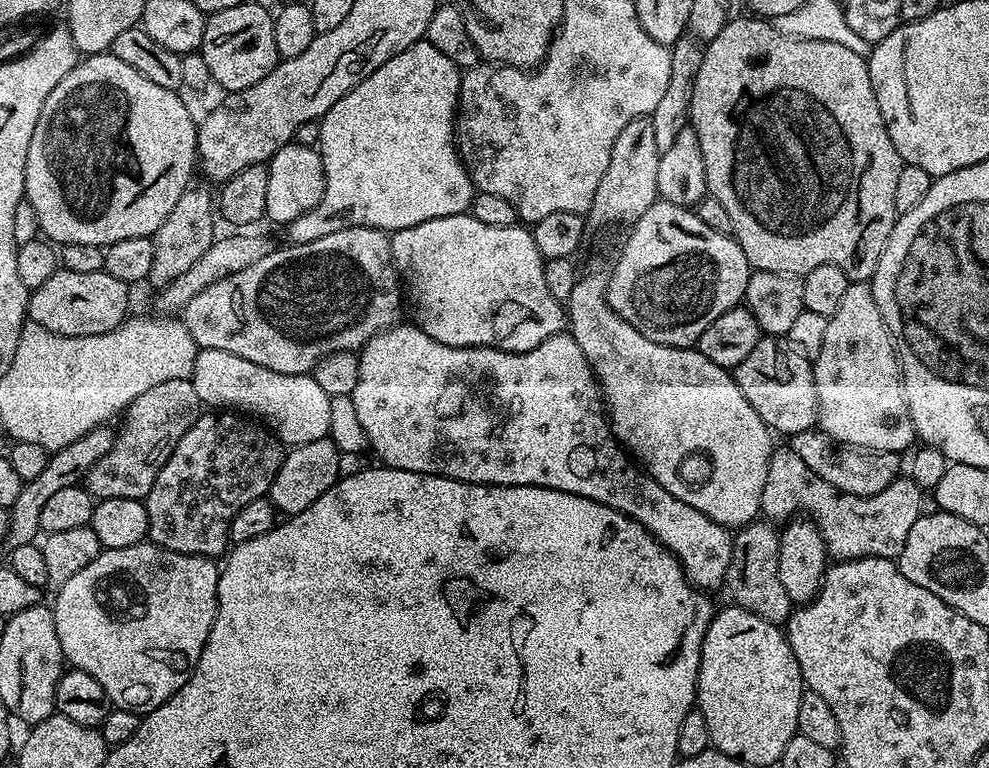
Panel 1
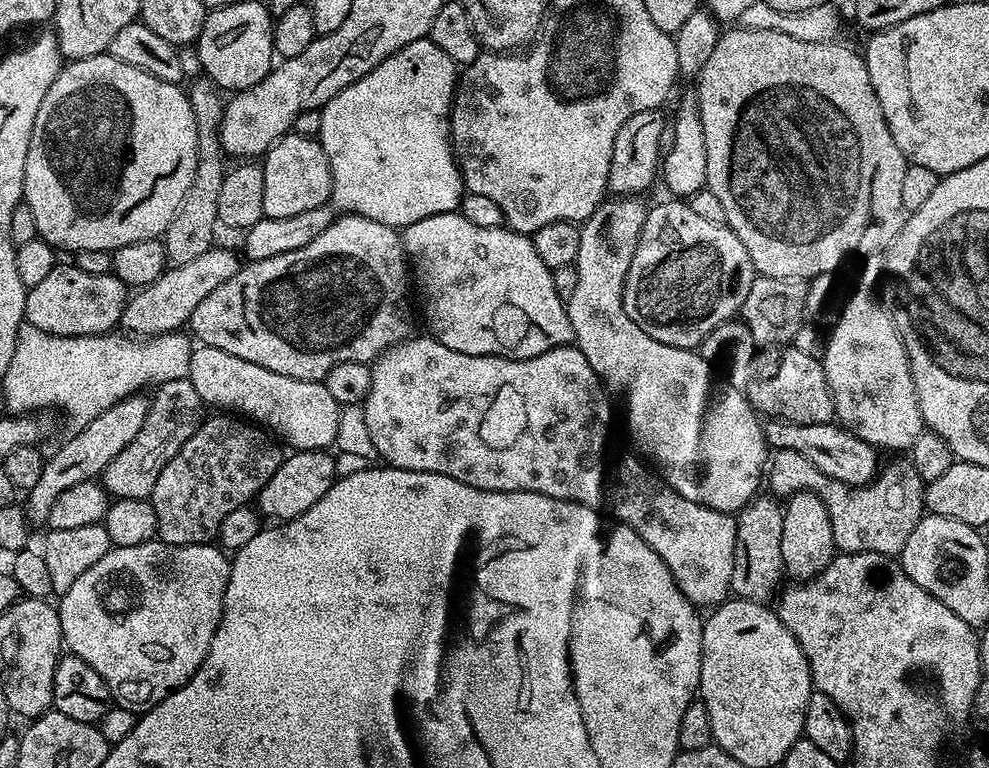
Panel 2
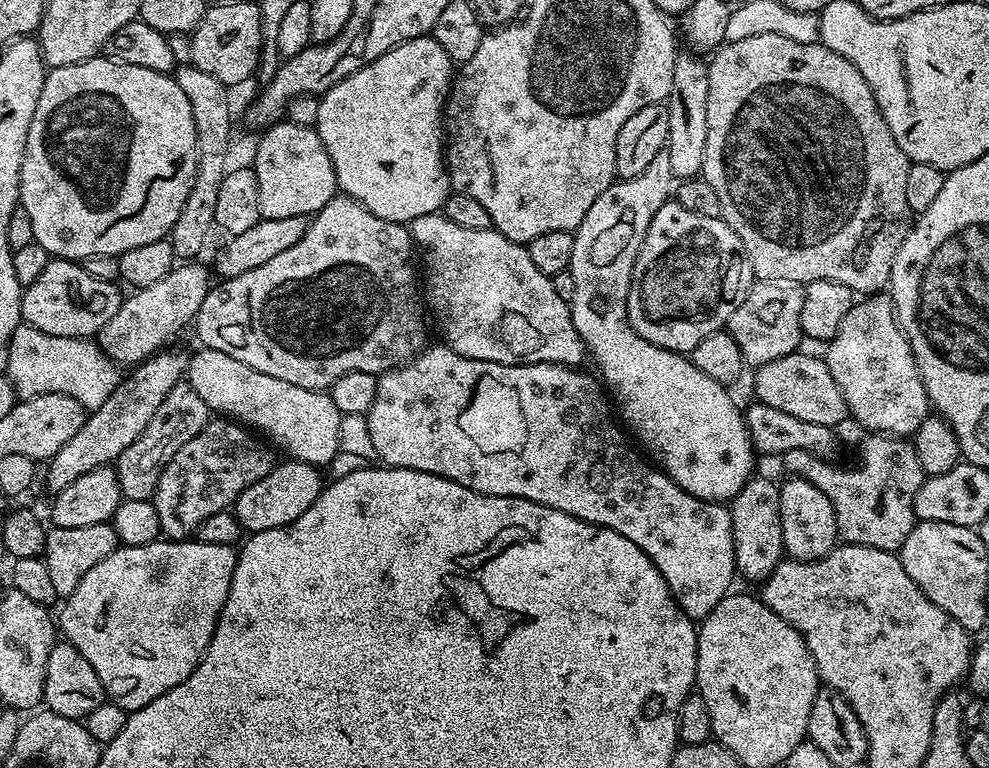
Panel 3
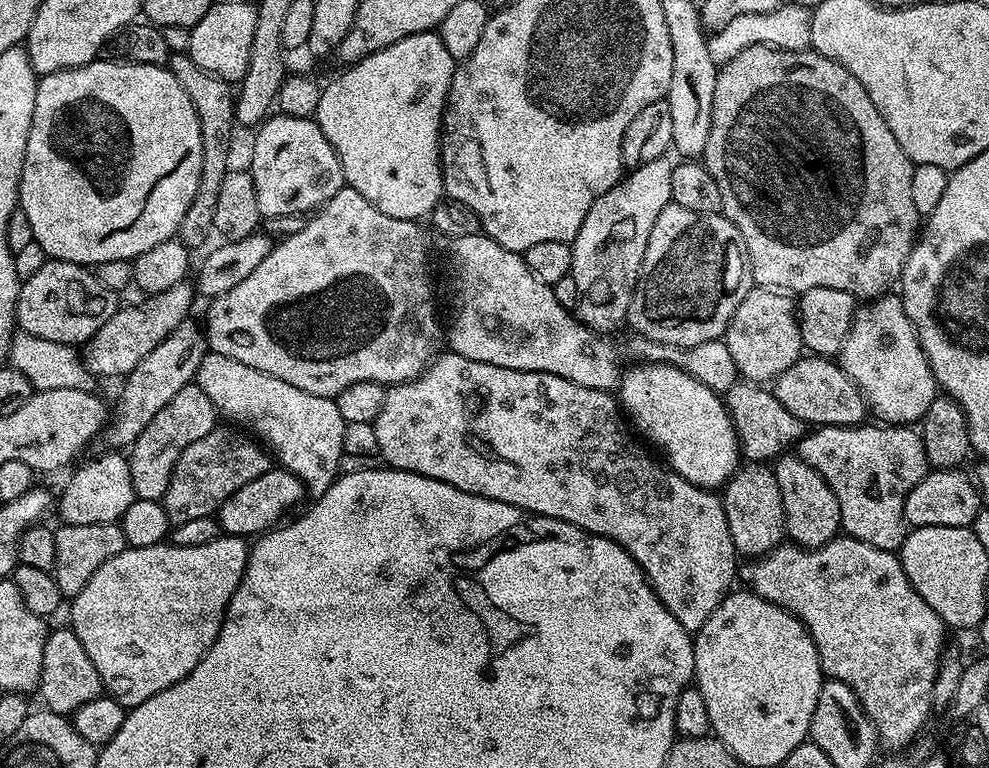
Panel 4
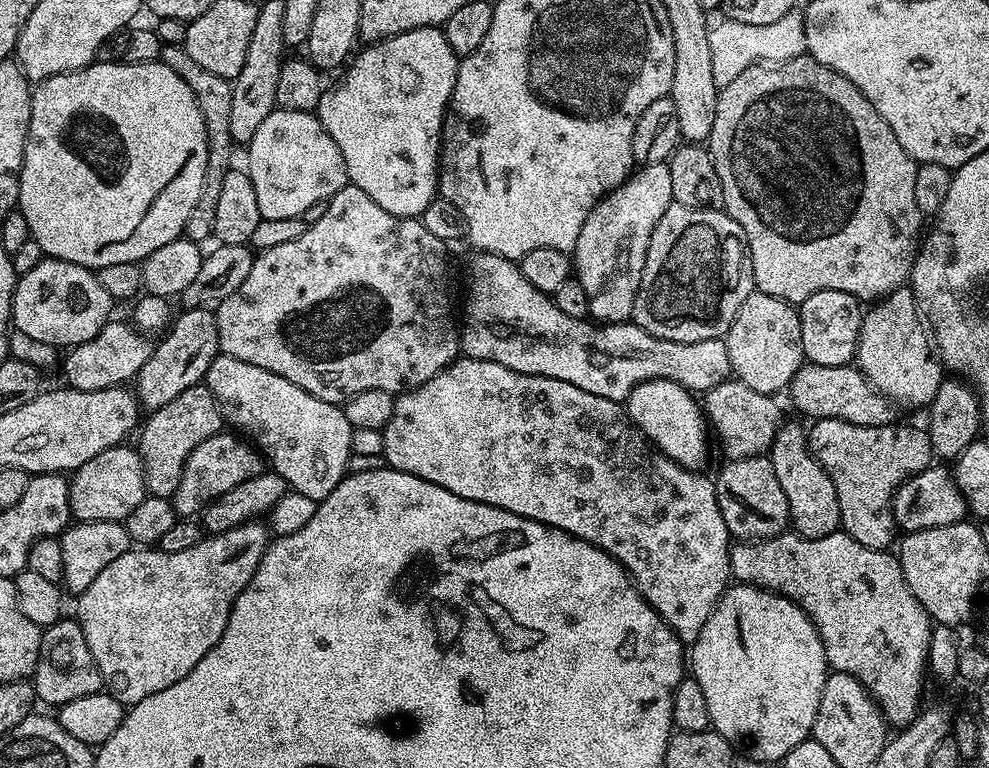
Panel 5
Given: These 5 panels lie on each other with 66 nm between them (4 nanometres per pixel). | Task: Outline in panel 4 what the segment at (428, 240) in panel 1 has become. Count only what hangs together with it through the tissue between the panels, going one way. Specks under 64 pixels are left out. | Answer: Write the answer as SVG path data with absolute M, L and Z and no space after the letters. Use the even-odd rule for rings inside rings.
M477 234L467 236L466 238L458 238L451 241L452 253L448 256L448 288L452 291L452 325L446 328L446 344L451 351L458 353L462 358L470 358L474 362L486 362L490 366L502 366L510 370L522 370L523 372L545 372L546 374L554 374L558 378L566 378L570 382L578 382L578 386L586 386L587 388L597 388L603 392L615 389L620 383L622 375L622 363L620 364L620 356L616 353L616 348L611 344L607 335L599 332L593 332L591 328L585 326L579 318L566 307L562 306L562 302L558 302L558 298L554 298L554 290L551 284L542 282L530 270L530 266L526 266L523 255L514 250L506 250L506 246L498 246L498 242L494 242L488 236Z

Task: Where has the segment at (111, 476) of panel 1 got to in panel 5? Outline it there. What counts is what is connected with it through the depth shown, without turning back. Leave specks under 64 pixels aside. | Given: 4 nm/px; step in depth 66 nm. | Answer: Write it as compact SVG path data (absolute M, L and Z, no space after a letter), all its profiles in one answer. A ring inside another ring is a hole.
M203 382L190 386L190 390L182 390L182 394L174 398L174 402L166 402L166 406L151 413L138 432L138 451L140 459L144 461L144 486L147 495L171 498L174 490L178 490L178 482L182 482L186 458L190 458L194 448L206 442L206 438L221 431L225 424L214 394Z

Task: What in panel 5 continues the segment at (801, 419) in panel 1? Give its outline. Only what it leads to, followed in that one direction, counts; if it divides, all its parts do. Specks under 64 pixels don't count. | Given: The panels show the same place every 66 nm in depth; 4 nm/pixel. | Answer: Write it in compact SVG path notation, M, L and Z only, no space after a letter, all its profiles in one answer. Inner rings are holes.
M806 362L796 371L786 392L792 395L793 406L812 420L838 418L854 422L854 426L882 426L898 420L897 405L882 395L856 366L818 366Z

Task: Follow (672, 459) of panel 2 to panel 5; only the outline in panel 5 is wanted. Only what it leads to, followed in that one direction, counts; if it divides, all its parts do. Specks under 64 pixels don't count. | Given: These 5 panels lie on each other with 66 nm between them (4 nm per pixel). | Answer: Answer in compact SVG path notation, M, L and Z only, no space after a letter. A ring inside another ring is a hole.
M667 163L645 164L590 210L574 249L574 276L586 290L588 316L593 321L623 324L631 317L652 231L673 202ZM651 380L632 388L626 401L629 420L639 428L665 456L678 462L683 468L703 469L708 460L708 440L710 444L710 425L698 403L697 397L678 382Z

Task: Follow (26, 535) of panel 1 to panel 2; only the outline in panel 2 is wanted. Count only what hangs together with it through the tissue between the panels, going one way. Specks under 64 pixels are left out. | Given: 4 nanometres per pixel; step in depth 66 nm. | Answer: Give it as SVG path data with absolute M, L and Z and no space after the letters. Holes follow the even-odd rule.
M133 394L122 398L110 410L98 414L84 428L75 429L72 437L57 450L53 456L49 455L42 466L42 478L38 478L37 484L26 493L26 511L28 513L29 525L47 525L50 506L54 506L54 498L62 494L65 490L70 490L78 486L78 482L83 480L96 480L103 477L106 466L122 454L130 442L134 442L134 434L142 430L142 422L148 413L149 397L144 394Z

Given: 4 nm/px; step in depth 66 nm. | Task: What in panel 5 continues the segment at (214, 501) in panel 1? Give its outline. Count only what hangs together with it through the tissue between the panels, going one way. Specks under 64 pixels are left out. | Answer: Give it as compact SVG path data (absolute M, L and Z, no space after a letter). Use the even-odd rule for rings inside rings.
M228 430L216 432L210 438L206 438L206 442L196 446L190 458L186 458L182 482L178 482L178 490L174 490L170 498L177 517L199 517L204 508L210 506L210 502L222 498L226 490L234 490L234 486L246 482L246 478L258 478L258 474L266 471L263 455L247 439L231 434L236 435Z

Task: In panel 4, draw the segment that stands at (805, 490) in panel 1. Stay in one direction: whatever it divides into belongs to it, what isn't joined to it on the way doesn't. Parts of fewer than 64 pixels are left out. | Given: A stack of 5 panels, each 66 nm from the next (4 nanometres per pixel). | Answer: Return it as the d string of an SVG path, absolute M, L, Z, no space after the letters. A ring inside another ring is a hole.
M865 422L850 428L822 424L813 427L801 440L797 440L794 452L802 458L802 462L806 462L806 466L818 470L830 490L834 490L834 498L838 498L840 527L847 535L887 552L896 552L904 545L904 537L910 531L904 518L906 498L910 490L914 490L914 486L918 486L918 482L922 482L922 478L930 471L923 435L915 427L880 422Z

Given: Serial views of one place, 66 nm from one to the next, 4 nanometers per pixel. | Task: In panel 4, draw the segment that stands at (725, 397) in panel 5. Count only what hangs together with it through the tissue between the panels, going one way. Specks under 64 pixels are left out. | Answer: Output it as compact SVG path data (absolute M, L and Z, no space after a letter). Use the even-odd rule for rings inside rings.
M737 382L730 391L726 393L726 407L728 417L732 420L732 429L736 431L736 440L740 443L740 454L748 462L772 462L785 455L795 445L797 440L801 440L806 433L804 421L794 418L782 402L778 402L775 391L767 387L751 382Z

